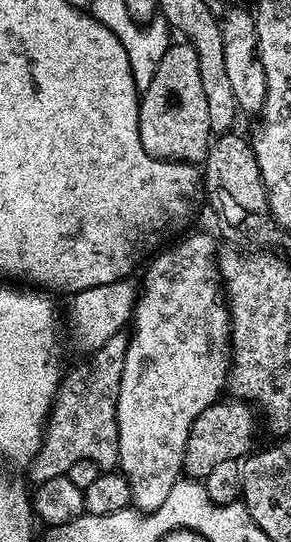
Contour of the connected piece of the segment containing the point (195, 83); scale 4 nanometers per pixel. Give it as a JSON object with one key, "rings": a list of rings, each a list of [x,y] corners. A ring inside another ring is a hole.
{"rings":[[[185,41],[168,46],[151,73],[150,83],[142,88],[138,135],[141,136],[142,147],[154,158],[191,164],[204,162],[213,139],[209,127],[209,107],[206,106],[205,91],[201,86],[196,52]]]}

